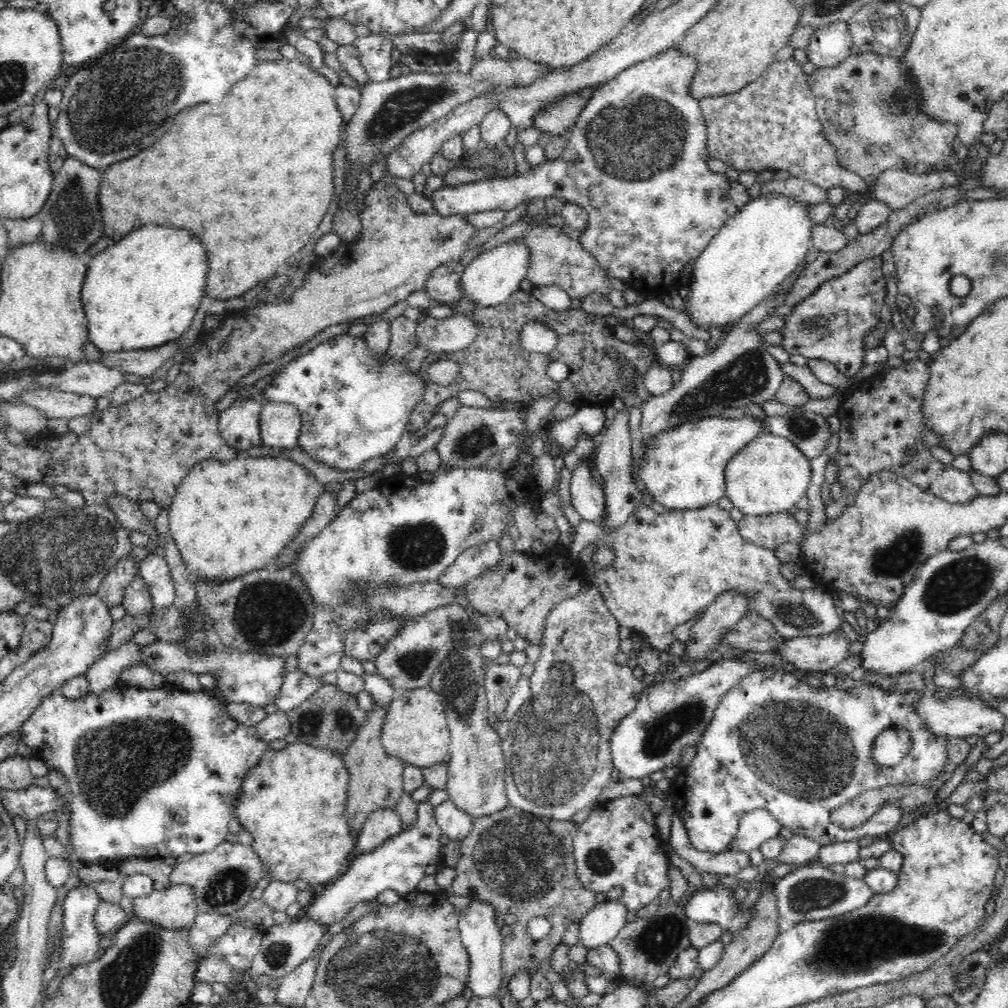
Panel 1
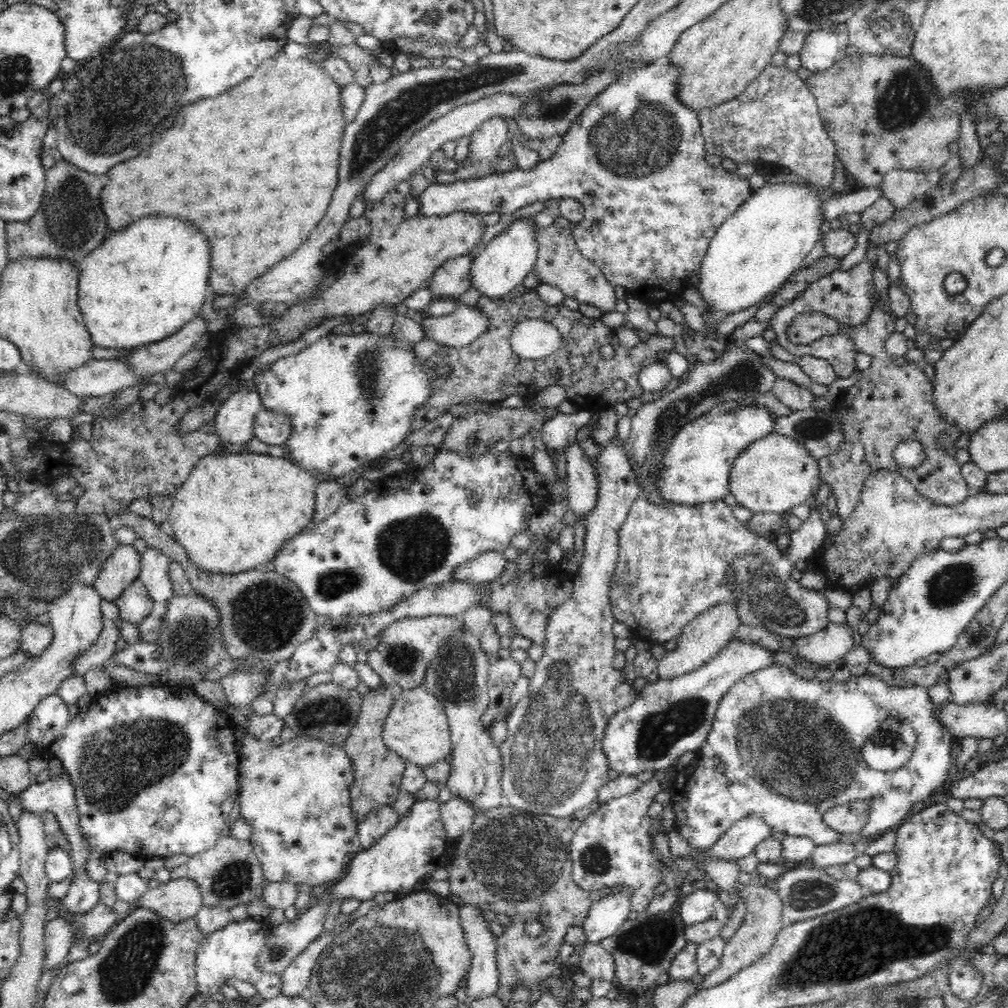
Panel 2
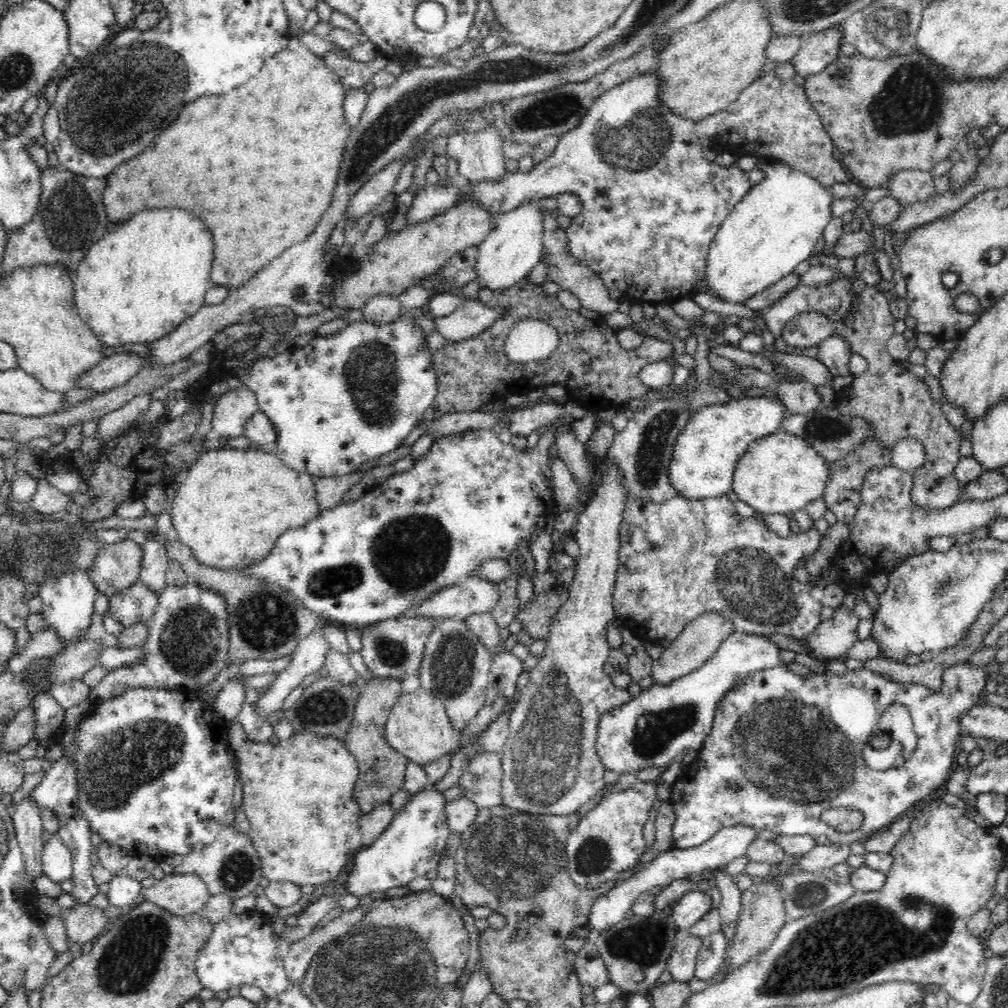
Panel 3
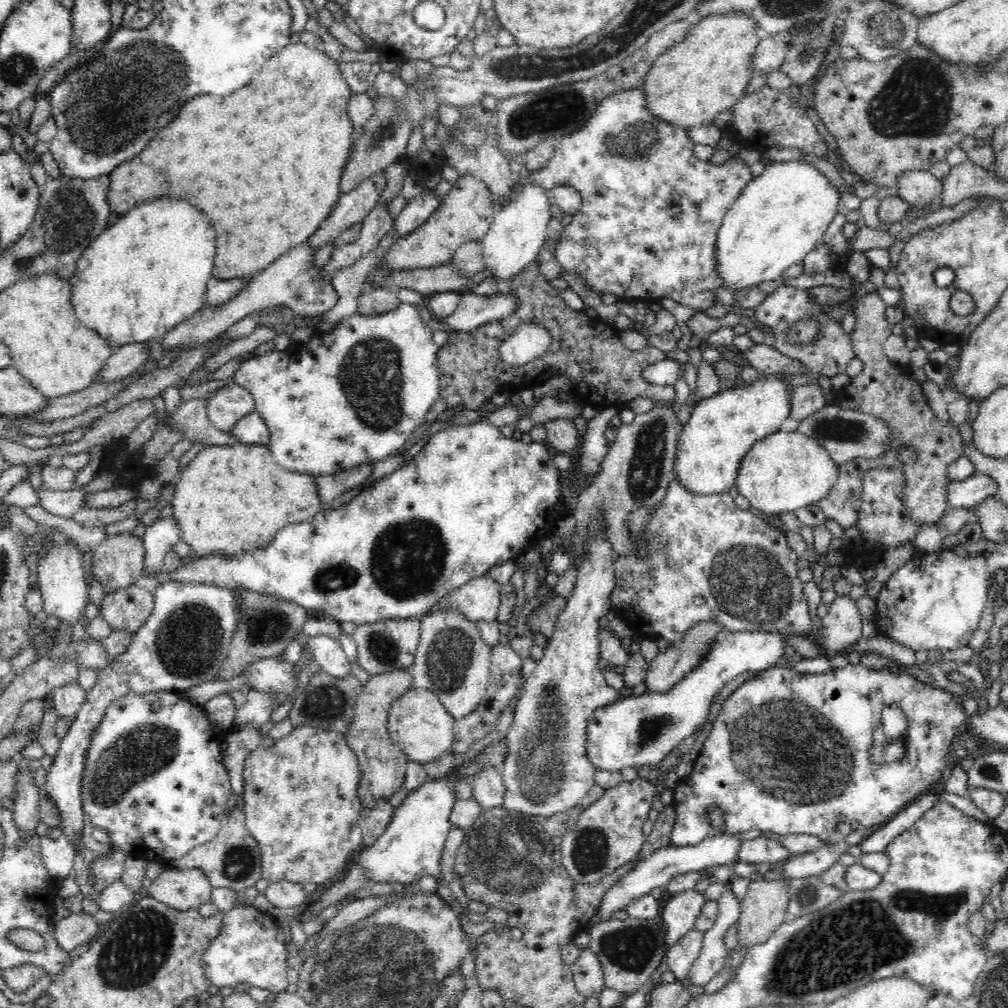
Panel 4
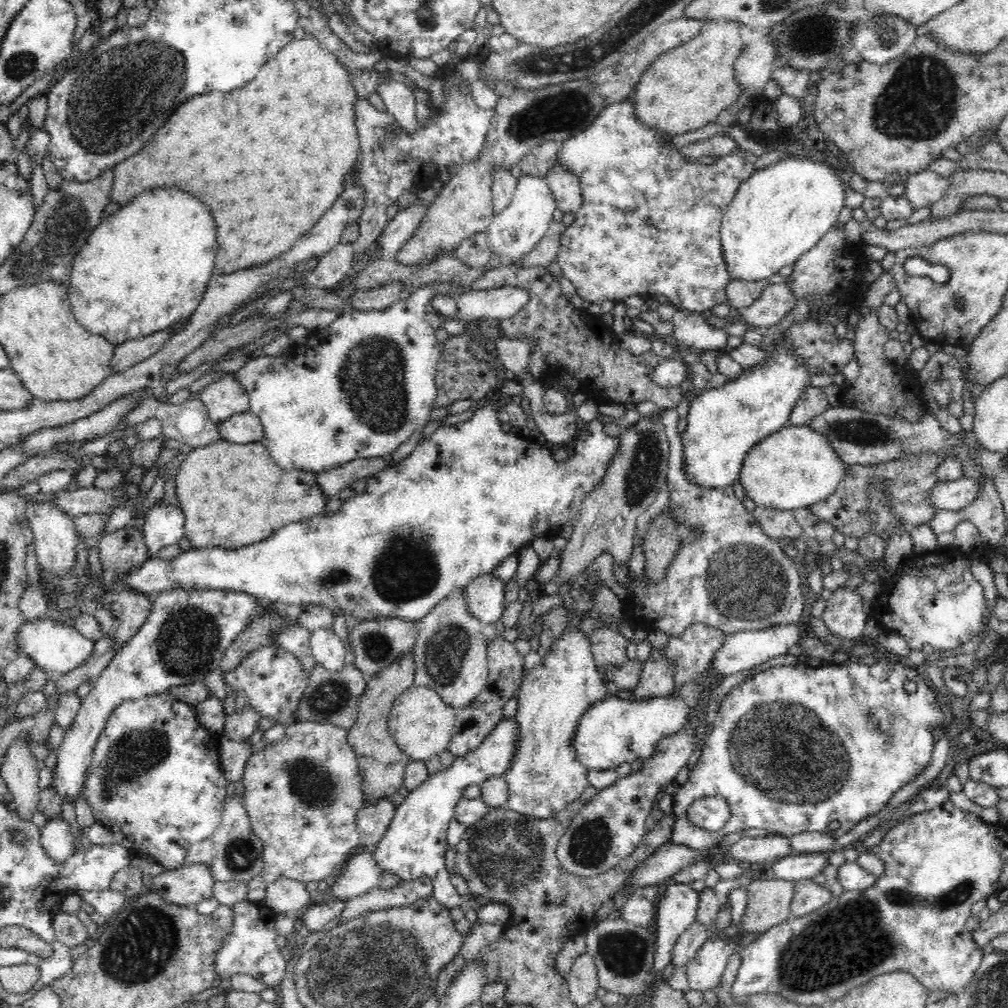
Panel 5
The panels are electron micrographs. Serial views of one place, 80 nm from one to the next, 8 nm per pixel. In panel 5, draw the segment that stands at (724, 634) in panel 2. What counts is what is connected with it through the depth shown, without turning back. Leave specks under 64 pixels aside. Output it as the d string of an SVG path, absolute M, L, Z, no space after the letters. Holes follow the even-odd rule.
M663 655L657 661L645 661L640 680L630 700L642 701L671 695L674 690L674 673L673 664L663 658Z

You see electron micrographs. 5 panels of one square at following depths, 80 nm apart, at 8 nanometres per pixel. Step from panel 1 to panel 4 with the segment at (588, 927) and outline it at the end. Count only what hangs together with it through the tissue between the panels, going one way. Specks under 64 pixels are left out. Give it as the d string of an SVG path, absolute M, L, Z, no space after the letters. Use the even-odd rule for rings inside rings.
M724 834L700 842L697 846L666 846L658 848L649 857L642 859L635 867L626 873L612 888L604 894L604 900L598 906L598 914L601 920L614 919L612 914L617 910L625 910L631 903L639 900L641 897L649 896L654 888L665 887L675 876L690 872L693 870L702 871L707 874L713 869L722 866L722 864L730 864L737 860L737 852L740 850L740 834Z

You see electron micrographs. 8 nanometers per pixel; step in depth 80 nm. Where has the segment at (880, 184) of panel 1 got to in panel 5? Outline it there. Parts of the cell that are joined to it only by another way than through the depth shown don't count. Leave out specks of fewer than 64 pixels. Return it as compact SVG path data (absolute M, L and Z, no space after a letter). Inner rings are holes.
M922 169L907 178L904 184L904 196L912 203L914 211L932 206L950 190L950 177Z

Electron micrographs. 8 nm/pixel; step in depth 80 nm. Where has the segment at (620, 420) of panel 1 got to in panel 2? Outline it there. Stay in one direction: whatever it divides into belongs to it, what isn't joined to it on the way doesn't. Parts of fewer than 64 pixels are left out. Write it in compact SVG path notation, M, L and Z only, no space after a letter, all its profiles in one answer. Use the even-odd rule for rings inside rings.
M612 440L600 456L593 458L593 465L598 481L598 502L583 517L583 555L578 570L573 574L573 596L554 608L549 616L544 653L529 678L528 695L506 716L509 736L499 745L504 764L501 787L505 803L528 813L558 818L572 817L594 802L600 788L610 781L610 763L602 749L606 726L616 712L634 704L638 695L633 682L625 680L622 669L612 665L617 650L614 649L616 636L612 631L615 618L610 605L610 580L619 560L618 530L624 524L631 504L640 498L642 492L623 448L623 440Z

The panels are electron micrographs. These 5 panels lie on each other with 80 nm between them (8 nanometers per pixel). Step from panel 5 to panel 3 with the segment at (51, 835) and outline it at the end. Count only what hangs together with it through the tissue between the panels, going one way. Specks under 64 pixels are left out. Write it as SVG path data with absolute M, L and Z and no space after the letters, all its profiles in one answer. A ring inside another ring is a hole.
M58 832L52 834L52 838L45 842L45 849L41 859L43 871L50 880L61 883L64 880L68 880L68 878L72 878L72 853L62 843Z

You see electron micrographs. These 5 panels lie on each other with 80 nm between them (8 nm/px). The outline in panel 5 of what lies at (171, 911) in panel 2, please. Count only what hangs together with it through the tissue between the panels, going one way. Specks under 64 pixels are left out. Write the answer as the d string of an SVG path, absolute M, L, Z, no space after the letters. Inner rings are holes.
M202 863L185 864L182 868L164 871L151 879L151 890L174 904L189 907L210 898L215 883L210 867Z

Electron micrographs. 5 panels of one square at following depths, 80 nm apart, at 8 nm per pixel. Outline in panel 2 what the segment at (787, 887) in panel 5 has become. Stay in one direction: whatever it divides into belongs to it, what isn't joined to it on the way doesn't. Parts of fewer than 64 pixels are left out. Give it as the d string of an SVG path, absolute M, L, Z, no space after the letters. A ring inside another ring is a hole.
M757 880L757 886L738 886L739 896L741 896L746 905L746 913L742 920L741 927L734 935L727 940L723 950L723 955L718 964L718 968L713 974L704 977L702 984L697 989L705 989L724 984L726 980L730 980L744 967L754 964L757 960L762 959L762 955L771 949L778 933L783 929L780 913L782 912L782 899L778 891L767 887L764 881Z

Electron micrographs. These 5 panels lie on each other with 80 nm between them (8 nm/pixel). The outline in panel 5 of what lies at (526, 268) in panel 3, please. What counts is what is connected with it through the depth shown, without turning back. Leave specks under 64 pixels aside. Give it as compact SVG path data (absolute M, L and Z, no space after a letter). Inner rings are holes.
M521 174L517 178L517 189L512 197L511 203L494 216L488 233L489 246L493 254L498 255L502 264L512 266L514 262L522 260L526 254L532 252L534 246L541 241L548 231L550 224L554 221L556 201L546 178L537 175Z

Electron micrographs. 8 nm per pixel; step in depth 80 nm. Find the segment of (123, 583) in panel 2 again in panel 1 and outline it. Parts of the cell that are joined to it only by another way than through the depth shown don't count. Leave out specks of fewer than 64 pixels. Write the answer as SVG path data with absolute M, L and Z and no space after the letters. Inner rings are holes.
M131 555L121 558L121 561L110 569L98 587L97 595L109 607L121 604L126 587L136 578L139 564Z

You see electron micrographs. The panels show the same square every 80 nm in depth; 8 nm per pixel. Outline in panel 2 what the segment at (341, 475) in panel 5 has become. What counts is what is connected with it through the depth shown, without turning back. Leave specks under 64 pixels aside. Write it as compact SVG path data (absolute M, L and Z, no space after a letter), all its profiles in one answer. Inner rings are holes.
M319 480L316 487L315 495L315 512L312 516L312 522L307 527L308 529L316 526L322 519L334 514L335 510L346 499L346 493L342 484L333 480Z

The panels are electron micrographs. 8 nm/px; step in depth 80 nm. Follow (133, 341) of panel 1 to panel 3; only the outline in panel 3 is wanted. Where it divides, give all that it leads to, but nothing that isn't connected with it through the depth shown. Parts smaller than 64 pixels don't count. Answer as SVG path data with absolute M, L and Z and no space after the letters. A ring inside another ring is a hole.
M182 208L140 210L88 250L73 275L79 317L106 347L152 344L205 305L214 244L206 224Z

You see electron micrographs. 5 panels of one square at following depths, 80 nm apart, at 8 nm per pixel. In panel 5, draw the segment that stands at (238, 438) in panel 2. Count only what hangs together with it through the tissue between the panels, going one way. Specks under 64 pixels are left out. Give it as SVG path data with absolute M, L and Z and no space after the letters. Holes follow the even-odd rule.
M225 373L210 382L198 397L206 405L214 424L224 422L232 414L249 410L249 394L237 381L235 373Z

